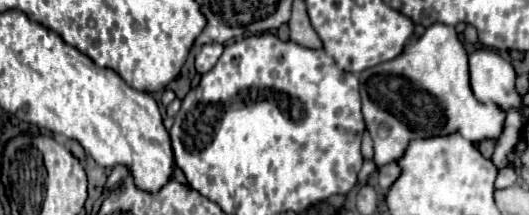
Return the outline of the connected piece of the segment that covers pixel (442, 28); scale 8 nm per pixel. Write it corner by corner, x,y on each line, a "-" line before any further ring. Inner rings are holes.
435,23
427,27
419,39
405,45
401,55
363,71
359,83
363,117
375,145
377,165
397,161
403,147
417,137
459,131
465,139
479,143
487,137
497,139
503,129
505,113
493,103
475,99
469,85
467,51
451,25

